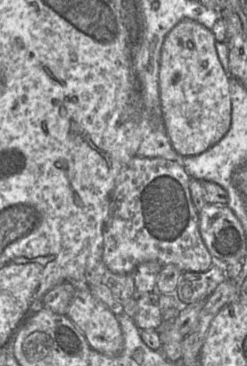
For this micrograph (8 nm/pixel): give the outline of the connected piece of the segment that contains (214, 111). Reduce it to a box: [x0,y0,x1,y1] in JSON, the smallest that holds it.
[159,18,231,156]

